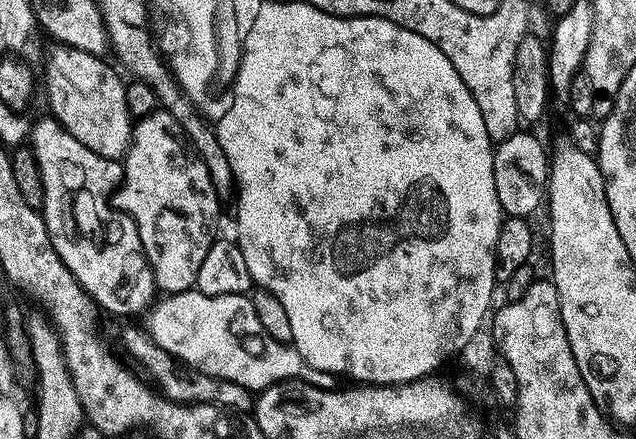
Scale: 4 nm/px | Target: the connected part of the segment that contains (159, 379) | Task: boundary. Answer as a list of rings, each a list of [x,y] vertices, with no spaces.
[[[129,329],[123,336],[123,346],[126,352],[142,367],[139,368],[156,386],[156,389],[172,402],[184,405],[217,405],[223,410],[234,410],[239,414],[250,413],[254,409],[255,398],[252,391],[243,388],[241,385],[219,380],[217,377],[207,376],[206,373],[191,369],[184,371],[184,377],[177,360],[169,353],[164,352],[163,348],[159,348],[148,331],[144,329]]]

